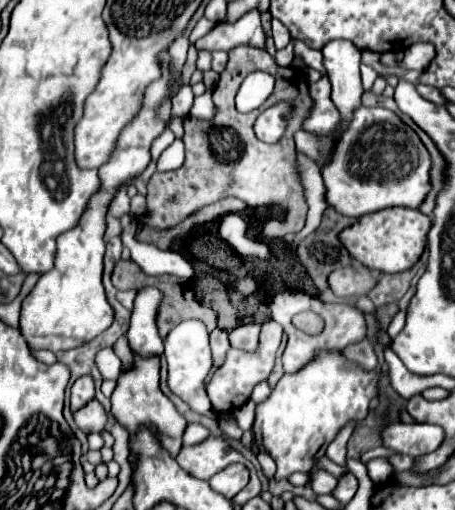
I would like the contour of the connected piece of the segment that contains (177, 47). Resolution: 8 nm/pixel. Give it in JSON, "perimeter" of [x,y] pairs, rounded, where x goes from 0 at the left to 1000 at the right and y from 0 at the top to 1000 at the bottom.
{"perimeter":[[[393,71],[376,90],[371,90],[371,102],[376,102],[376,133],[385,141],[393,141],[407,125],[407,114],[411,114],[411,94],[415,94],[415,78],[407,71]]]}

